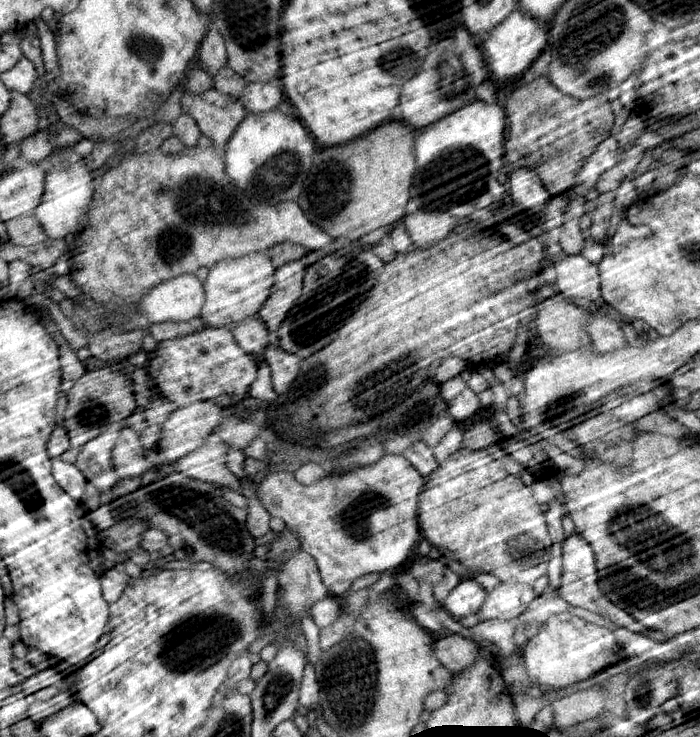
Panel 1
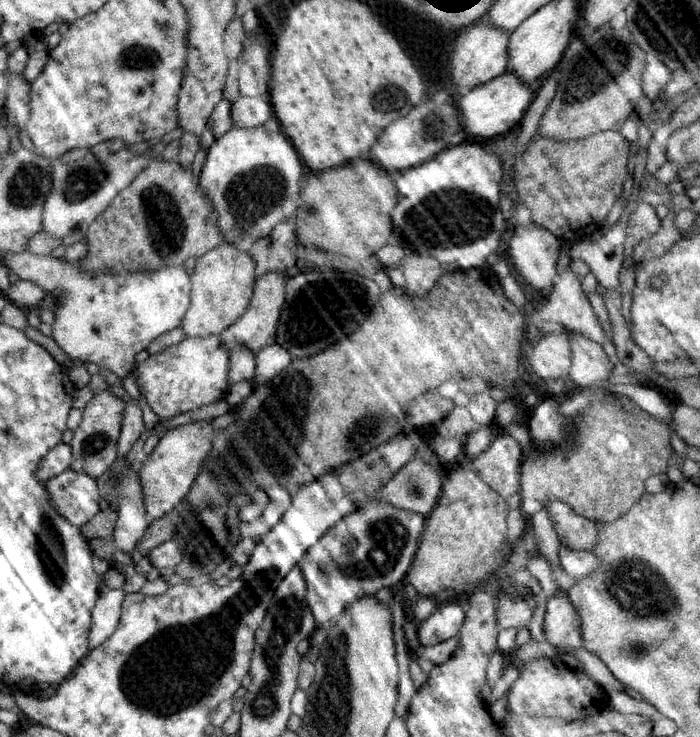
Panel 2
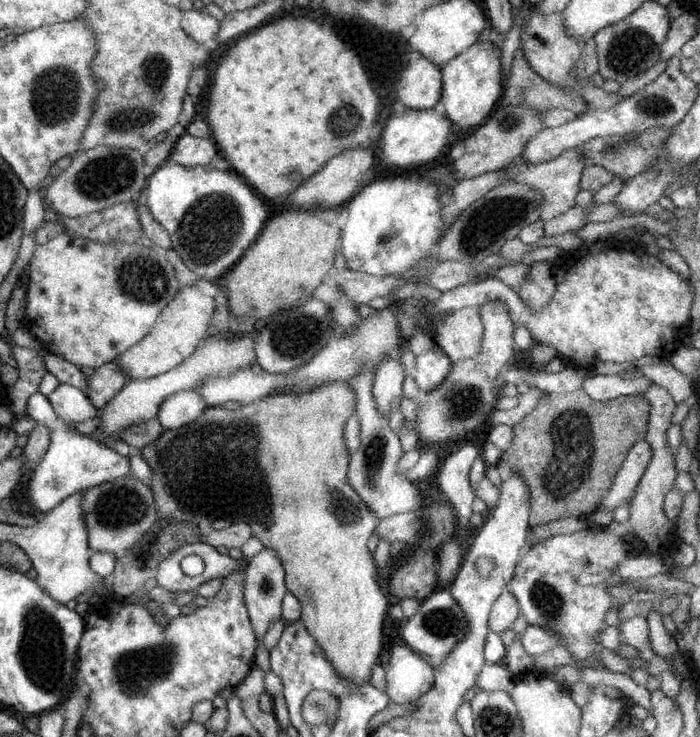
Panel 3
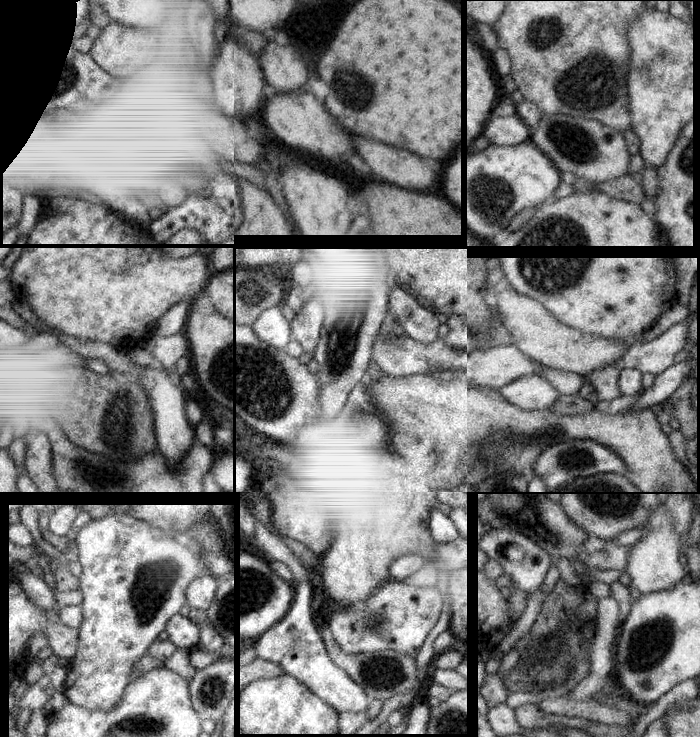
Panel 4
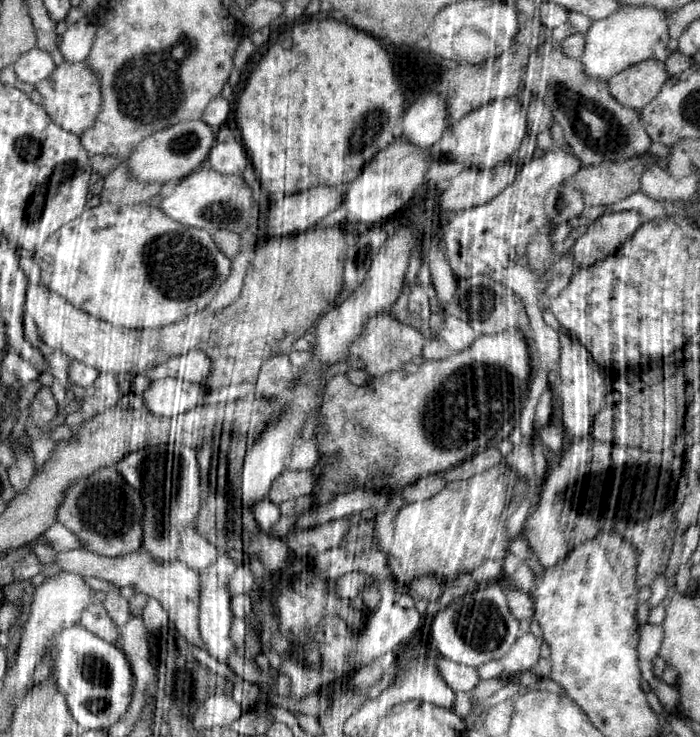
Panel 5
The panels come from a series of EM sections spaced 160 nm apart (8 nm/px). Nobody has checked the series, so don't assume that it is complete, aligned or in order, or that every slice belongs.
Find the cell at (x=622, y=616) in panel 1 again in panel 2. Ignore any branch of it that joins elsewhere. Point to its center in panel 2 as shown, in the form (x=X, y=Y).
(x=561, y=628)

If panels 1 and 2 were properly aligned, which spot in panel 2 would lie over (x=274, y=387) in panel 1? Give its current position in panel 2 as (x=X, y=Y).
(x=264, y=395)

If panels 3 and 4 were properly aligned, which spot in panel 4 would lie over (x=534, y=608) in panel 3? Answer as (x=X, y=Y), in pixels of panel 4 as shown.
(x=168, y=591)

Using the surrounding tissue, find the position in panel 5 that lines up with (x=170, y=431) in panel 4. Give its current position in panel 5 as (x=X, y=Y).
(x=569, y=442)

